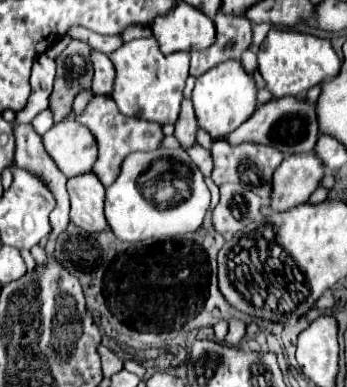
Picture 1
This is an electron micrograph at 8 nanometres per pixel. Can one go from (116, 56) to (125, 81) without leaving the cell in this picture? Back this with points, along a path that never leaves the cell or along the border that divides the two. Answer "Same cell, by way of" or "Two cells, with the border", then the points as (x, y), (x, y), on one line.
Same cell, by way of (121, 69)

